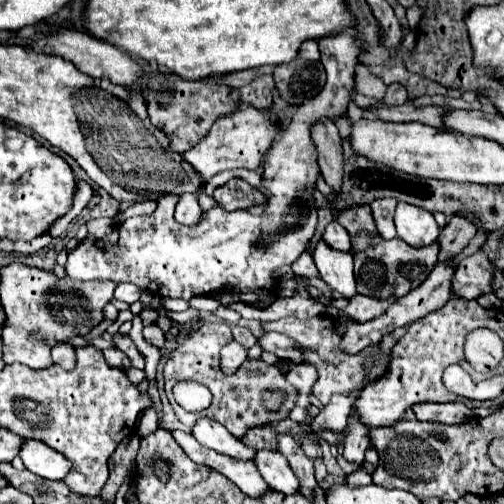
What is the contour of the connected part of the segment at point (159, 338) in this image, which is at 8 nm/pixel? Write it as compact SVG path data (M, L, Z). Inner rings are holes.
M155 323L143 327L143 337L145 337L147 343L151 343L151 345L155 345L155 347L161 347L161 345L165 343L165 335L163 335L161 327L157 327Z

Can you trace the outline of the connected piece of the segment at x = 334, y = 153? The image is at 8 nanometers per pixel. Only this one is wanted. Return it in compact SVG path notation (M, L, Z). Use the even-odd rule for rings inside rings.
M327 121L327 125L317 123L313 129L313 139L319 151L319 167L325 183L339 193L343 183L343 149L341 149L341 137L333 121Z

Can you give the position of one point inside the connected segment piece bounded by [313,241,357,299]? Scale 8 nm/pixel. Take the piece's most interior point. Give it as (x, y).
(335, 268)

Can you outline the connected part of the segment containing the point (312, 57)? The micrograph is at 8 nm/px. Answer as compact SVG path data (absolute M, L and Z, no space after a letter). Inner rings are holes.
M307 41L307 43L303 43L299 57L307 59L307 61L319 61L321 53L319 53L319 45L317 45L317 41Z

